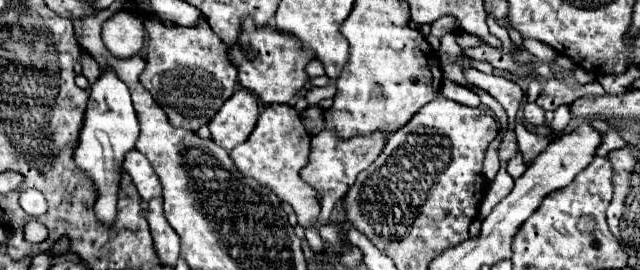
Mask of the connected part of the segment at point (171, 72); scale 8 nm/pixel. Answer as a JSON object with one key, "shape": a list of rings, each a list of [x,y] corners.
{"shape":[[[204,16],[190,28],[164,26],[158,20],[146,20],[144,28],[148,32],[148,52],[140,82],[168,114],[172,126],[196,132],[214,118],[224,98],[230,98],[236,90],[238,72],[226,58],[228,46],[212,32]]]}

